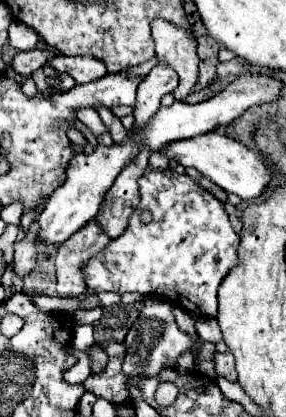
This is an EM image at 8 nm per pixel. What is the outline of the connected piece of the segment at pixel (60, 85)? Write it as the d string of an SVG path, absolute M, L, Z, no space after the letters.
M43 66L43 68L35 70L31 74L31 78L35 80L37 90L45 96L67 92L67 90L71 90L71 86L75 86L75 80L71 80L71 76L55 72L55 68L49 68L49 66Z

